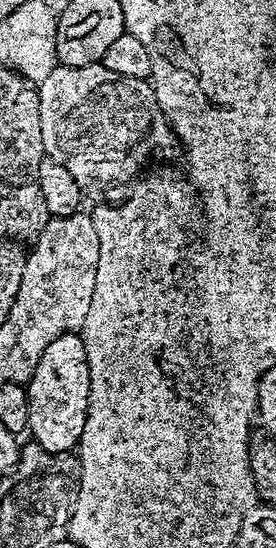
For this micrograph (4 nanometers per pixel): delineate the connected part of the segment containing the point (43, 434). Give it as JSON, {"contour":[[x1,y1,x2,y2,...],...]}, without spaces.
{"contour":[[82,334,57,337,57,341,41,353,41,361,37,361,37,369,25,386,29,397,27,426,30,434,35,434,32,435,34,442,54,455,74,452,83,436,91,396,91,369]]}

